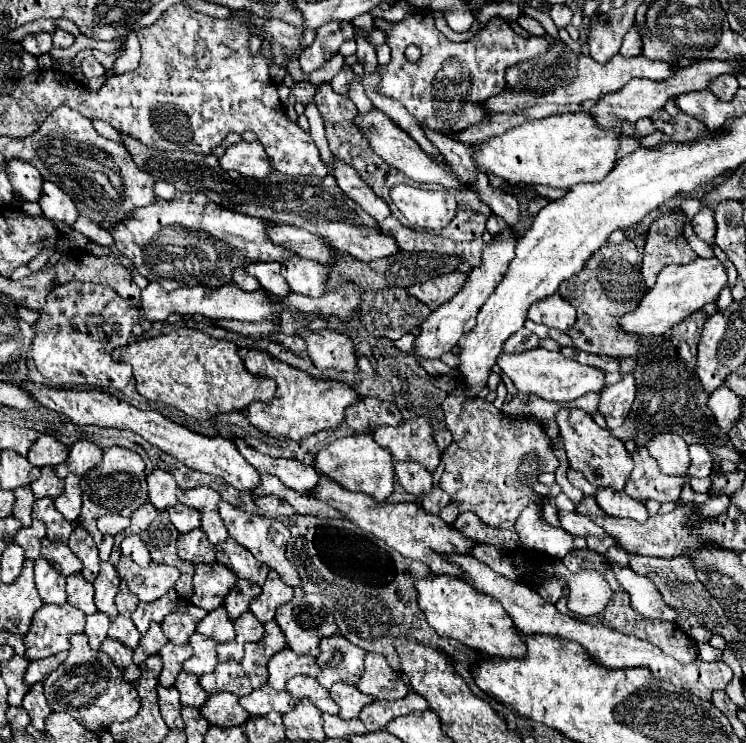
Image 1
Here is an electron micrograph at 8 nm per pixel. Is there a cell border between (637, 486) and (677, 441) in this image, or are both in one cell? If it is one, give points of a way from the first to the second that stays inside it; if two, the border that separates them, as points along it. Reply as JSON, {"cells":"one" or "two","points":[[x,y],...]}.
{"cells":"two","points":[[646,445],[648,452],[657,460],[660,470],[664,474],[676,476]]}

